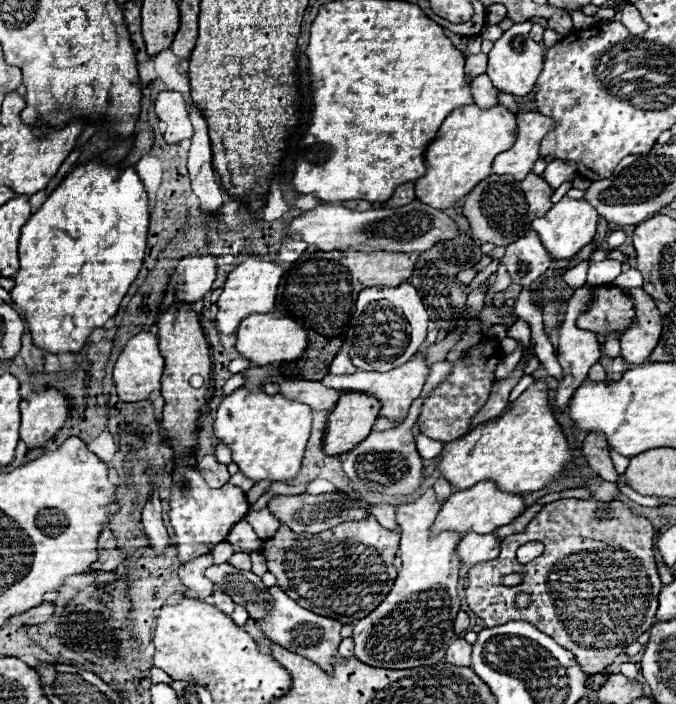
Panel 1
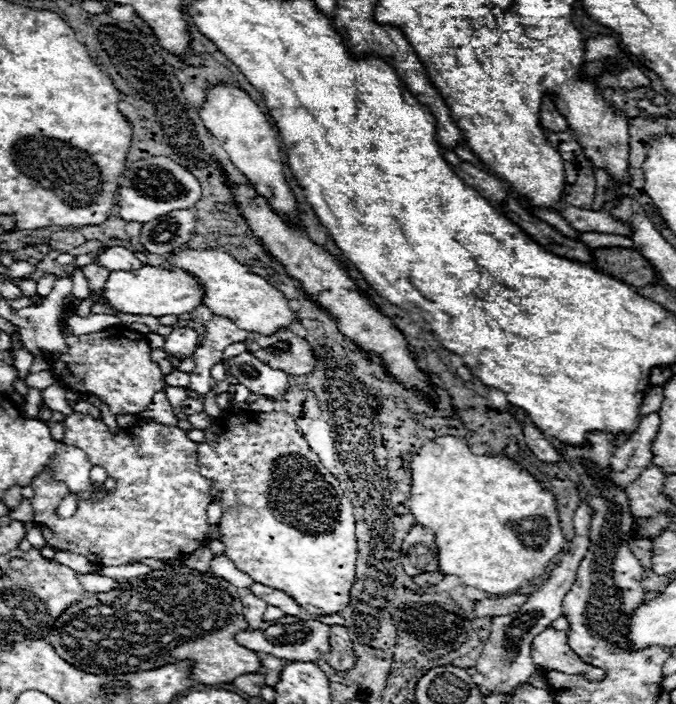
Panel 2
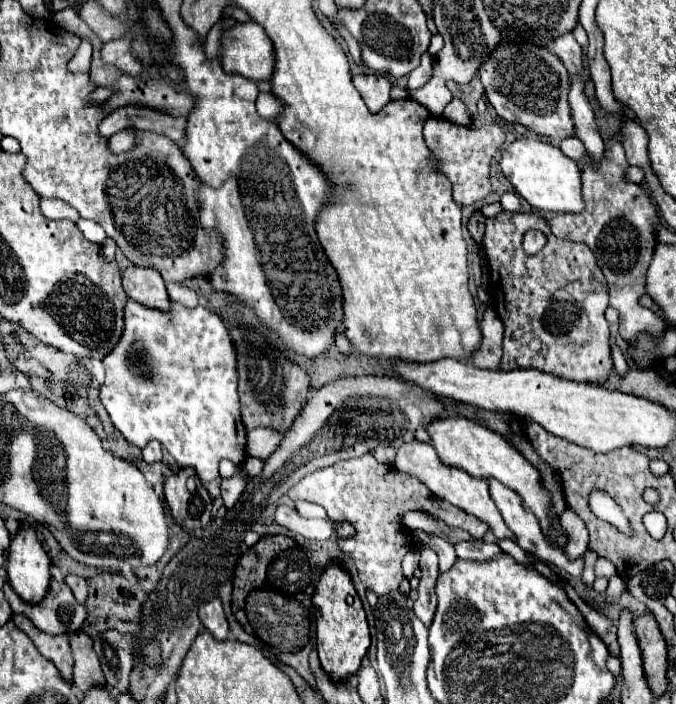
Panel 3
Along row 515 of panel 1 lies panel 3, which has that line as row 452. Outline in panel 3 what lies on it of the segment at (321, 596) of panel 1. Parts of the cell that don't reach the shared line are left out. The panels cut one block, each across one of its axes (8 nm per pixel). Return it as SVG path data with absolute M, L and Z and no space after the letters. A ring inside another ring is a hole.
M372 452L359 458L342 460L328 468L320 468L308 476L304 476L294 488L290 488L288 498L298 502L314 502L324 506L328 516L335 522L347 521L356 528L356 536L348 540L340 540L340 548L348 552L356 566L362 584L376 592L378 596L388 594L390 590L398 588L402 576L400 562L404 554L410 550L412 540L410 532L402 528L396 514L404 514L406 510L430 510L440 520L450 520L452 528L476 528L476 536L484 536L484 528L488 528L482 520L476 516L466 514L464 510L436 498L430 494L430 490L420 484L416 478L404 476L398 470L378 464L372 456Z

